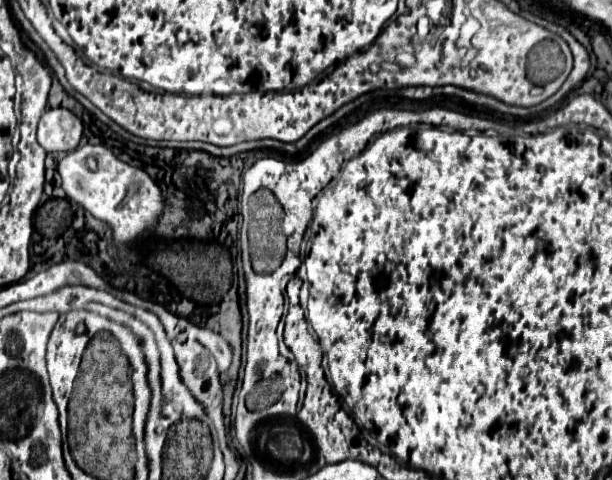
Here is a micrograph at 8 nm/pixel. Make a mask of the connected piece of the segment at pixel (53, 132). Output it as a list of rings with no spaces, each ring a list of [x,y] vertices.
[[[48,109],[38,123],[38,143],[46,151],[72,151],[82,137],[82,121],[68,109]]]

